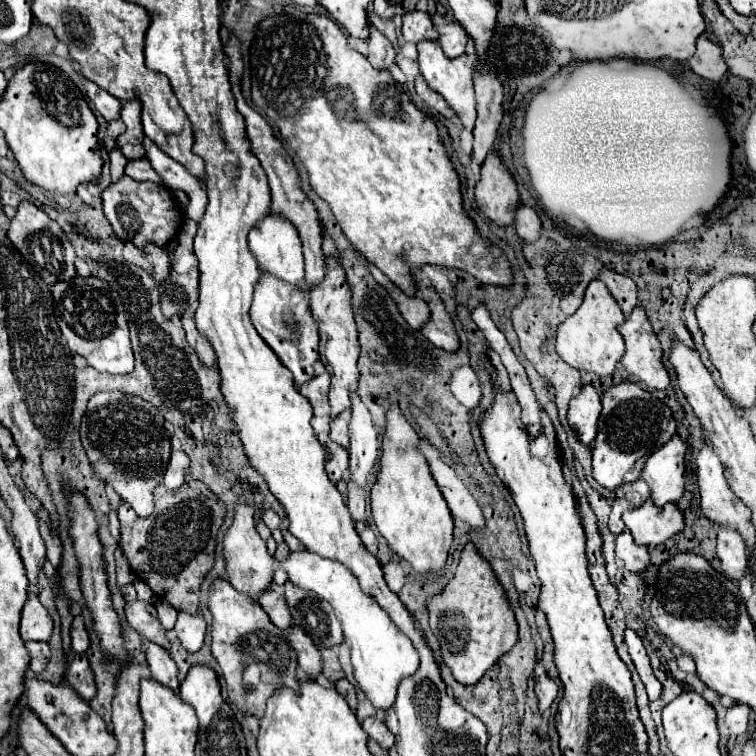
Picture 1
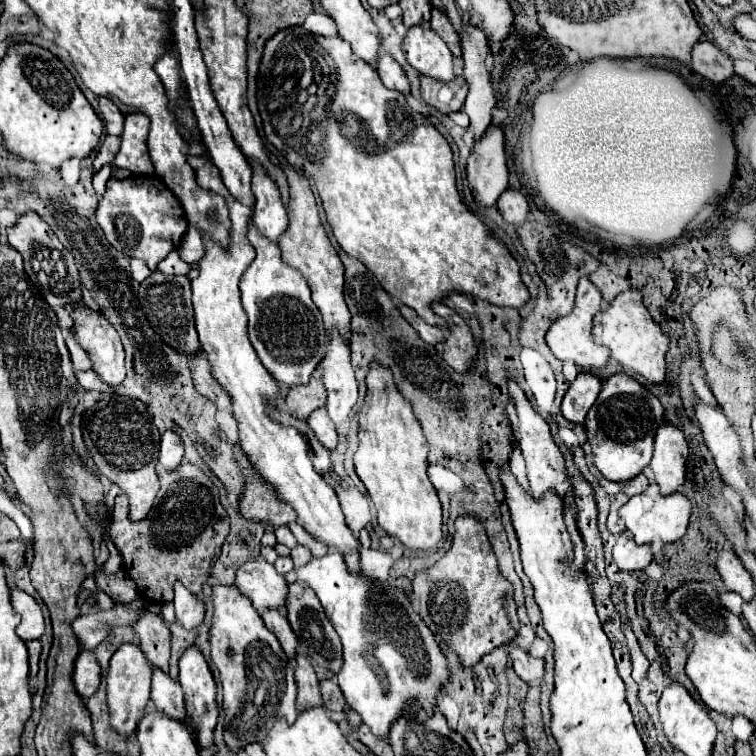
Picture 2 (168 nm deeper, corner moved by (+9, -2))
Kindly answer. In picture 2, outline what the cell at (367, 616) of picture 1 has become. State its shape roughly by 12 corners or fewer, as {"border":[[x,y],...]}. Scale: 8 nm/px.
{"border":[[331,551],[295,569],[337,635],[337,681],[377,737],[429,713],[447,663],[411,599]]}

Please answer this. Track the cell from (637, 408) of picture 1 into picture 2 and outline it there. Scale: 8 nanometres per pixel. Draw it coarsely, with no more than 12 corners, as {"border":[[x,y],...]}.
{"border":[[627,373],[603,383],[585,431],[607,481],[651,461],[663,407]]}

